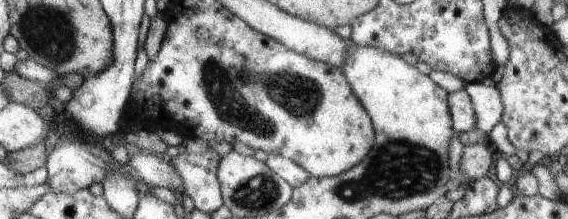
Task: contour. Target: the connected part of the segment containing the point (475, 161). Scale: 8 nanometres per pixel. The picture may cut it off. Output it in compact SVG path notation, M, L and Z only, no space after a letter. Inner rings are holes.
M472 144L463 149L460 168L465 173L467 181L493 175L495 151L490 144Z

